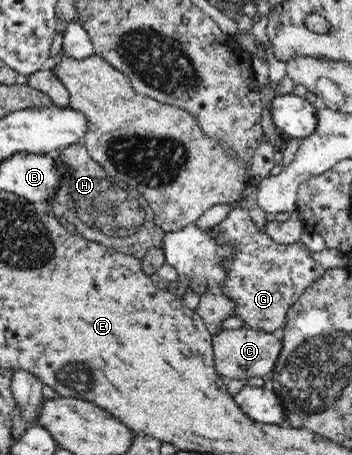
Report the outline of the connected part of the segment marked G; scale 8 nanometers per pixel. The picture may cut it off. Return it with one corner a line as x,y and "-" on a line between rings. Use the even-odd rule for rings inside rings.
243,204
233,207
227,216
211,230
207,230
208,236
218,244
218,246
229,247
231,256
225,256
221,260
221,267
225,271
225,280
219,284
221,295
231,299
235,303
233,317
239,317
243,327
253,330
263,330
269,333
280,333
286,323
288,308
301,298
308,286
311,286
326,271
311,256
311,251
298,241
294,244
279,243
266,231
259,229
253,222
248,207

